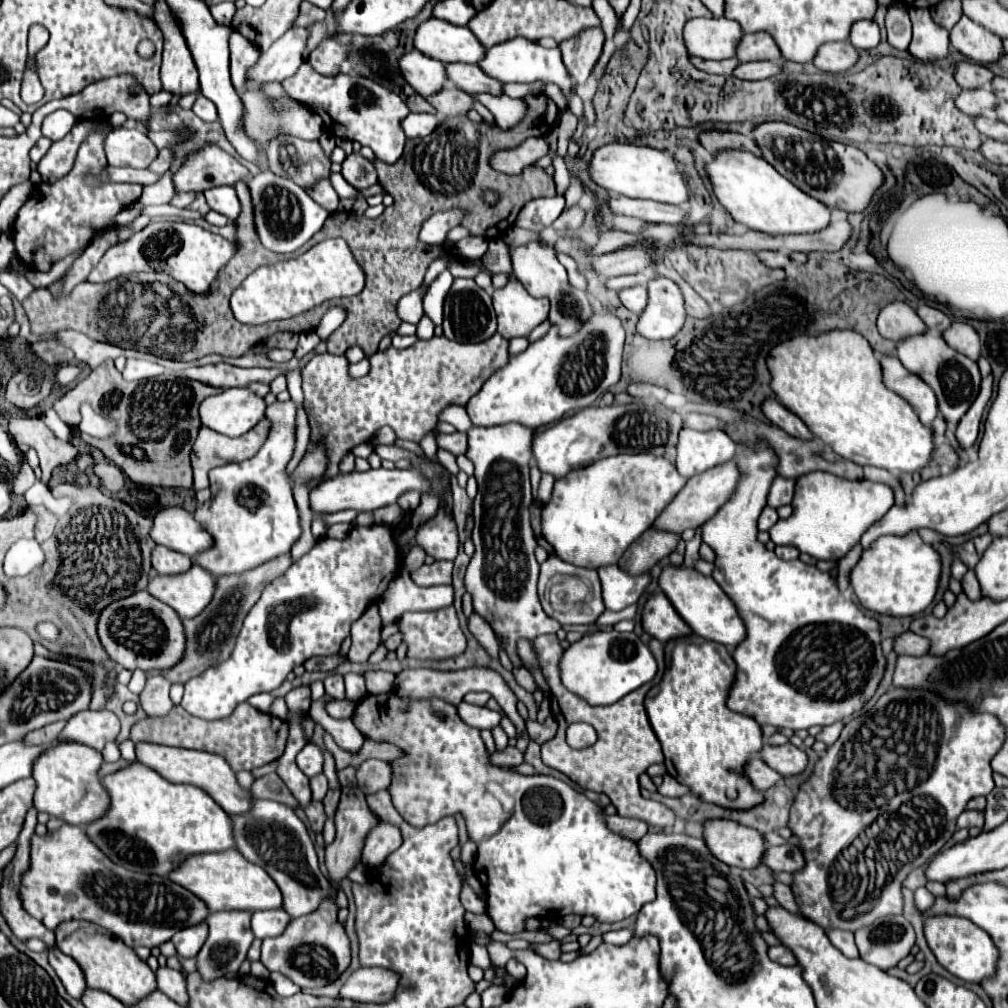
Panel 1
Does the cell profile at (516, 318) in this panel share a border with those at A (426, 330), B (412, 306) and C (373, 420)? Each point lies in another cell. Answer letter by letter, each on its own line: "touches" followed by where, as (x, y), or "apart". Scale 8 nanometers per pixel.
A: apart
B: apart
C: touches (502, 335)

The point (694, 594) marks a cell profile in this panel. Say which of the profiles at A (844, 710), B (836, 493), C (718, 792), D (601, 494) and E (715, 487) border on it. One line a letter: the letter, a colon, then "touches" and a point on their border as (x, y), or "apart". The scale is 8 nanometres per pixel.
A: touches (735, 607)
B: apart
C: touches (712, 641)
D: apart
E: apart

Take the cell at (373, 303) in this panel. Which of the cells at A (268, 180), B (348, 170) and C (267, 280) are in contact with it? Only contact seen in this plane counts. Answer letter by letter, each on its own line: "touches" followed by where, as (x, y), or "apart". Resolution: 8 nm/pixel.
A: touches (325, 221)
B: touches (376, 172)
C: touches (357, 263)

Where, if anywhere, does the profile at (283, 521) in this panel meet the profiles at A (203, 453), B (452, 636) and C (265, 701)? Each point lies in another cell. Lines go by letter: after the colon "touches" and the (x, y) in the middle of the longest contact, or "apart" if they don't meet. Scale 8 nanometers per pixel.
A: touches (250, 457)
B: apart
C: apart

